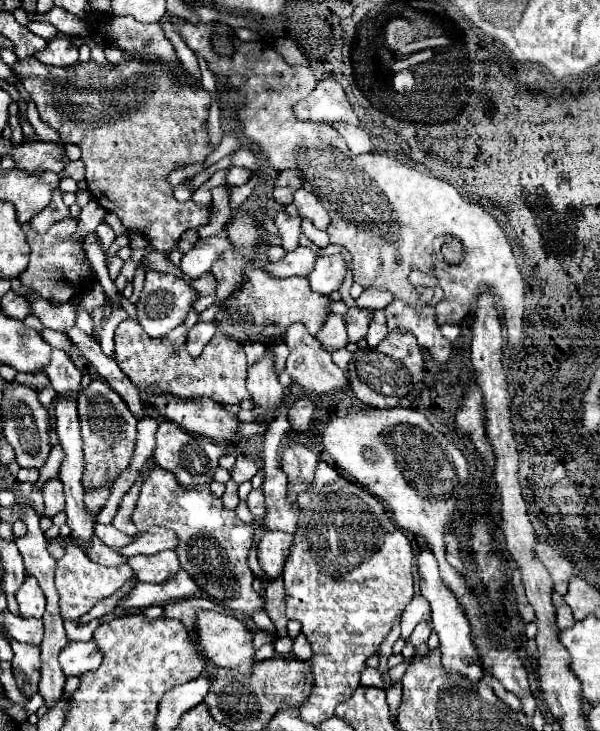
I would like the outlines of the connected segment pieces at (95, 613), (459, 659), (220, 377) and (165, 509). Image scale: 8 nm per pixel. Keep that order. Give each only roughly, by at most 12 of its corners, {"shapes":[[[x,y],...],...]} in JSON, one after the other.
{"shapes":[[[136,578],[112,596],[100,600],[87,614],[79,618],[80,624],[101,618],[113,611],[116,602],[136,586]],[[420,548],[420,594],[430,602],[442,666],[482,678],[470,622],[442,582],[436,558]],[[184,324],[150,338],[114,332],[114,360],[138,390],[228,406],[250,398],[238,340],[218,332],[200,358]],[[154,464],[132,522],[172,528],[202,592],[250,616],[256,526]]]}

